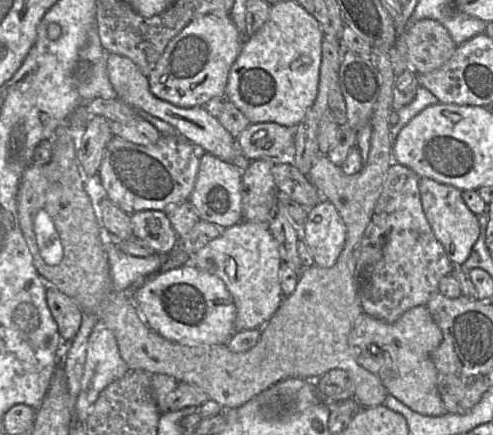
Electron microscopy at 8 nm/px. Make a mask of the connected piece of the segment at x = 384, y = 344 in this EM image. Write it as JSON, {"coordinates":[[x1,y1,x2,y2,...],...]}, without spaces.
{"coordinates":[[420,305,407,310,393,323,387,323,363,313,356,320,348,342,356,362,376,375,389,395,398,399,414,412,427,416,441,416,447,411,438,391,437,370,431,359,431,354,442,340,442,332,427,306]]}

